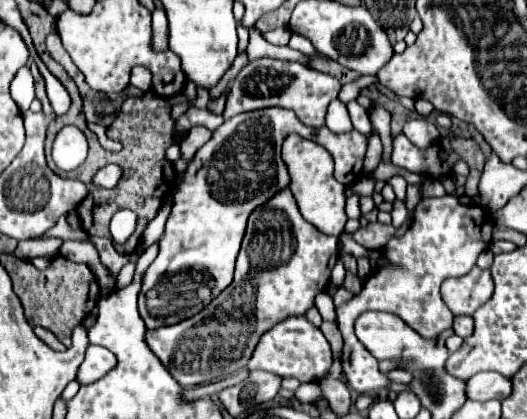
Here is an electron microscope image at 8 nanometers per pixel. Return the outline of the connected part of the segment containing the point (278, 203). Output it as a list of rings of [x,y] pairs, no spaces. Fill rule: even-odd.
[[[289,189],[279,191],[249,217],[233,283],[191,319],[147,331],[147,345],[183,387],[225,379],[247,367],[265,331],[313,307],[315,295],[325,291],[331,277],[337,245],[337,237],[321,233],[301,217]]]

